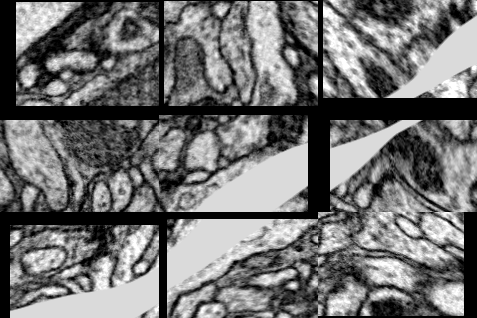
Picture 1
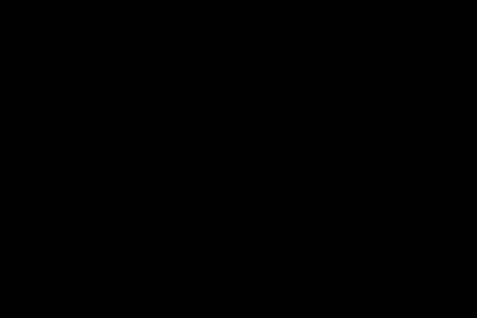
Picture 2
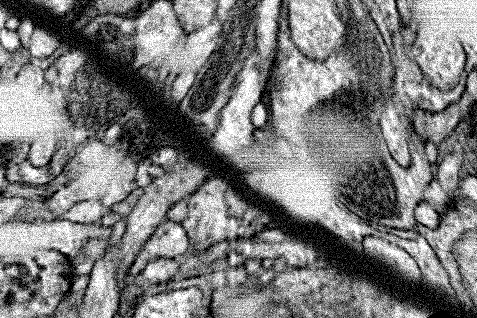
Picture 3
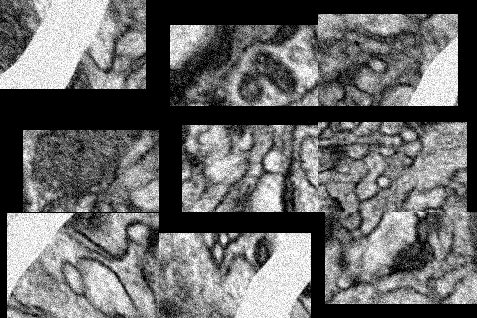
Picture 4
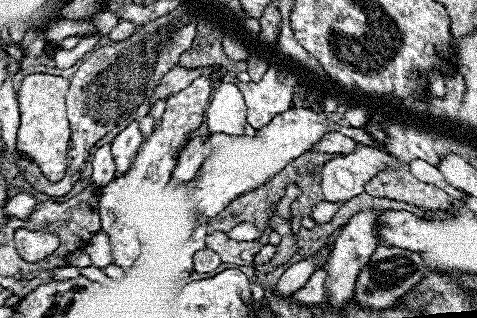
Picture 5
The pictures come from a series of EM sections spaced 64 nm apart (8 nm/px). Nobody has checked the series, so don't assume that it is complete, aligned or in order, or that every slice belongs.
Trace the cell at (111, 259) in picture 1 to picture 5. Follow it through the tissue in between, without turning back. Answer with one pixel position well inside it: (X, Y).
(100, 248)

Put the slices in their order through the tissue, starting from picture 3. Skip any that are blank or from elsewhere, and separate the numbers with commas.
3, 4, 1, 5

